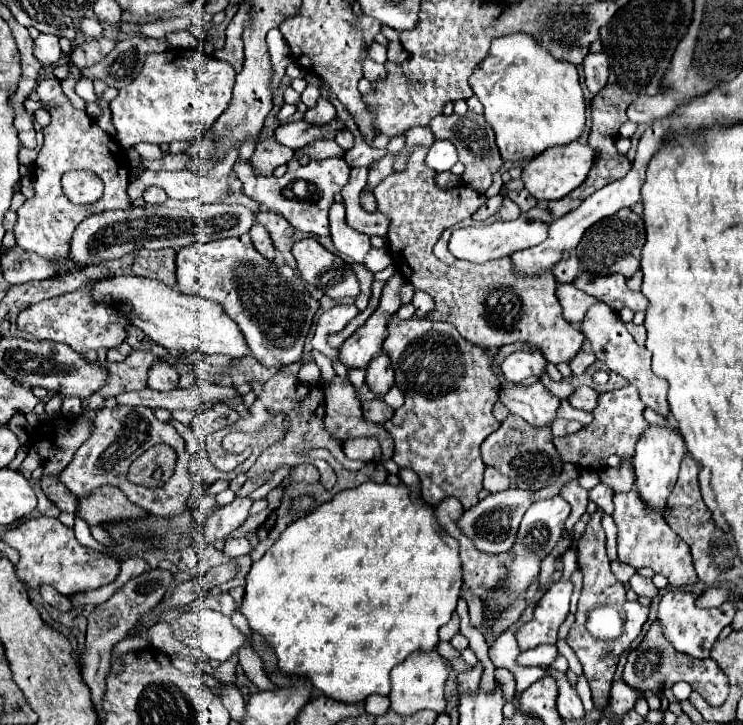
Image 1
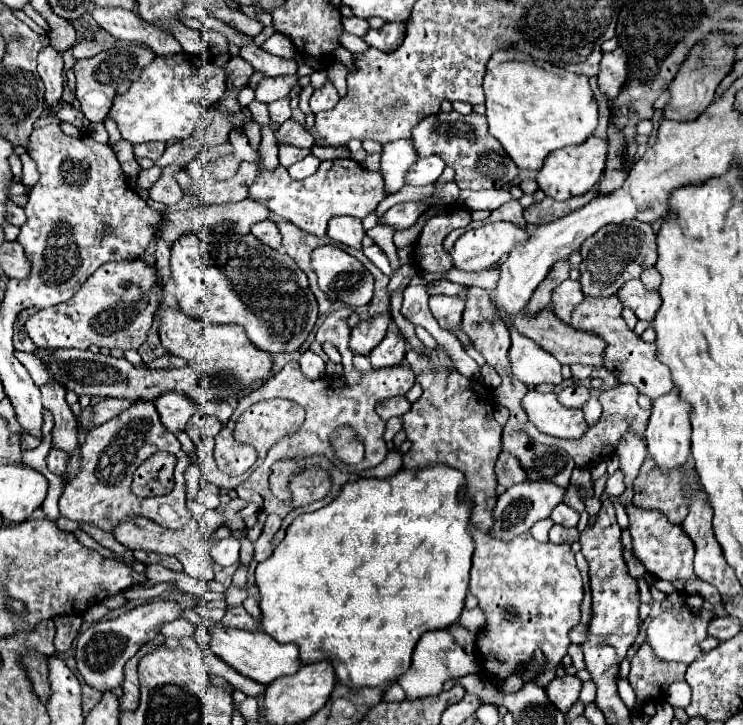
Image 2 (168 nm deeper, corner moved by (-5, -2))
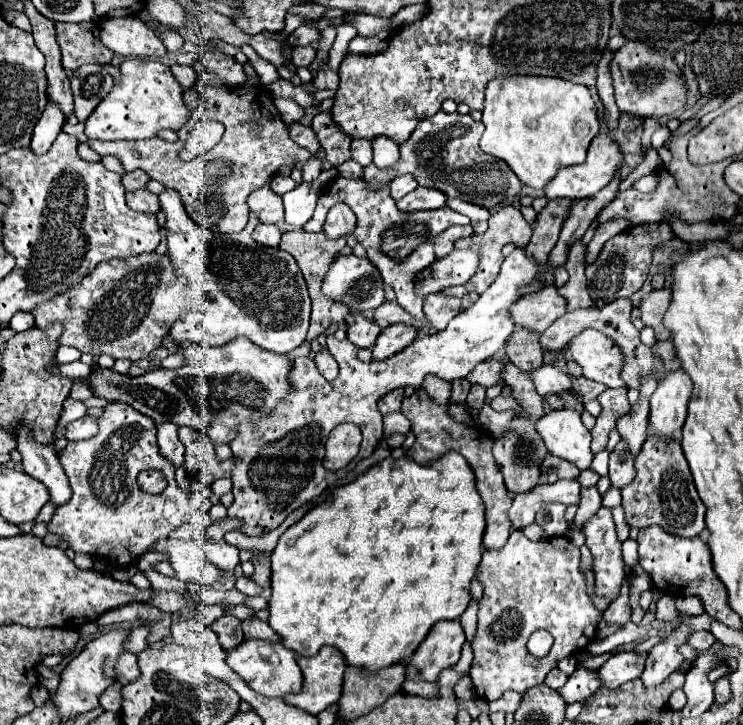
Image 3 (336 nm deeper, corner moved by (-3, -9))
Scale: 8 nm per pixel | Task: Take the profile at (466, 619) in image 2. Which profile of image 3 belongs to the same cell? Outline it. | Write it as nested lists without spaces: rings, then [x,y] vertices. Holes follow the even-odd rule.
[[[460,620],[436,622],[422,646],[418,646],[410,658],[406,678],[436,682],[438,674],[444,668],[450,668],[458,662],[464,642],[466,636]]]

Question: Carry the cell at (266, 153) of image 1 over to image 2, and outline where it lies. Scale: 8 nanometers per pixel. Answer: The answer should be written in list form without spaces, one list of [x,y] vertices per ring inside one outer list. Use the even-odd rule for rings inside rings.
[[[288,119],[284,125],[278,127],[276,137],[284,137],[284,145],[294,145],[294,147],[312,147],[314,139],[310,137],[310,133],[304,129],[304,125]]]

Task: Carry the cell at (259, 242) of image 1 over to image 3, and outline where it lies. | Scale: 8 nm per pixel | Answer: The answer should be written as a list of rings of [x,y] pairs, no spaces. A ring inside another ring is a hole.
[[[258,224],[256,230],[252,232],[252,238],[254,238],[258,244],[276,248],[276,246],[280,244],[280,230],[278,230],[278,226],[274,226],[274,224]]]

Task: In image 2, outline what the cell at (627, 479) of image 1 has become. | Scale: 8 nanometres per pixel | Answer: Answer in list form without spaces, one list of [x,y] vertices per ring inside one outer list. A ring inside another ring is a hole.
[[[624,435],[620,445],[618,445],[618,457],[620,457],[620,471],[624,471],[624,483],[626,483],[626,491],[618,497],[618,499],[612,499],[612,501],[618,501],[618,503],[628,503],[632,501],[632,481],[636,479],[644,459],[648,457],[646,453],[646,443],[644,443],[644,437],[640,435]]]

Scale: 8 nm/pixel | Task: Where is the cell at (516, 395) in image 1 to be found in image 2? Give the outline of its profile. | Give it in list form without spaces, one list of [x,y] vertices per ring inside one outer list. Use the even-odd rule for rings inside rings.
[[[532,389],[522,399],[522,407],[528,419],[542,433],[564,439],[578,439],[588,431],[582,409],[564,407],[556,393],[538,393]]]

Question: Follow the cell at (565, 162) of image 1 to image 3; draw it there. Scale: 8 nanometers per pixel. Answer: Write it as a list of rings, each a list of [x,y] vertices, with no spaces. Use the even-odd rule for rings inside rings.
[[[598,134],[590,148],[588,148],[588,158],[584,164],[578,164],[578,166],[570,166],[570,168],[562,168],[558,170],[558,174],[554,176],[554,180],[550,182],[550,186],[546,186],[546,198],[552,200],[552,198],[588,198],[588,196],[594,196],[596,192],[600,192],[604,186],[610,184],[610,180],[616,176],[618,168],[624,164],[624,154],[620,150],[620,144],[610,138],[608,134]]]

